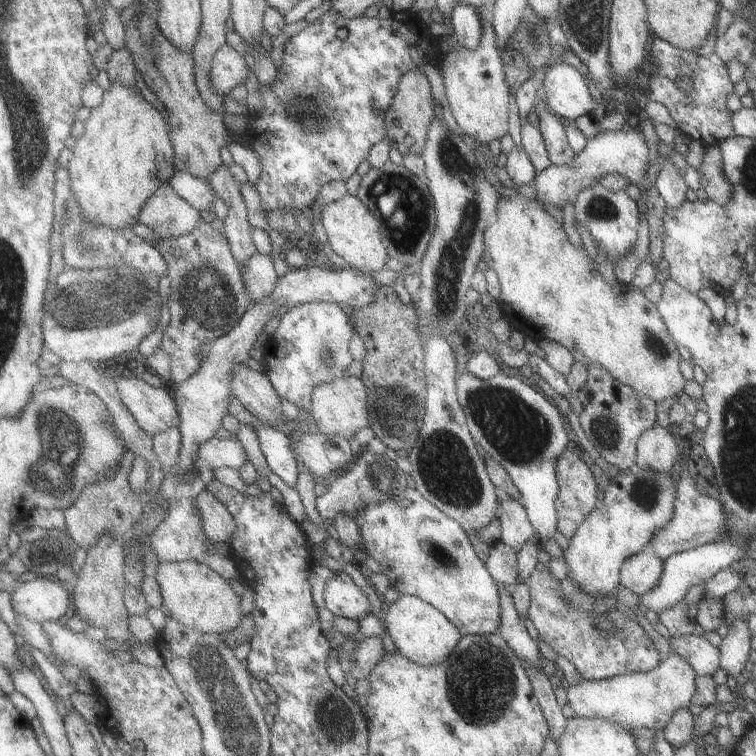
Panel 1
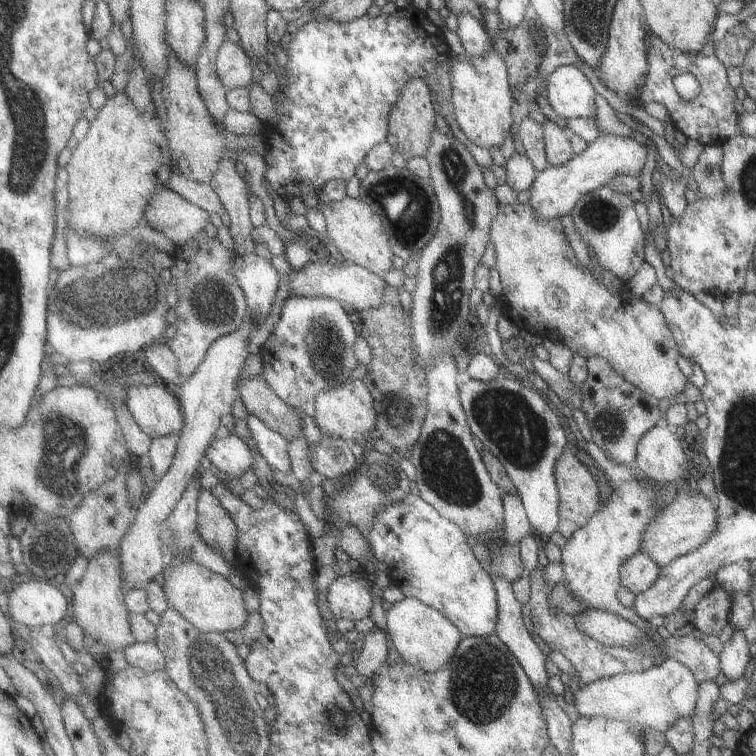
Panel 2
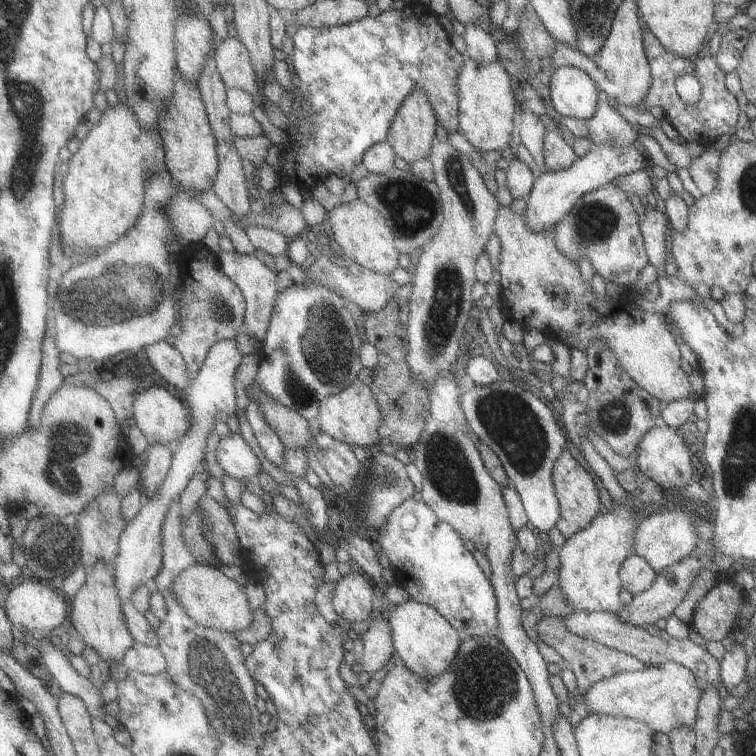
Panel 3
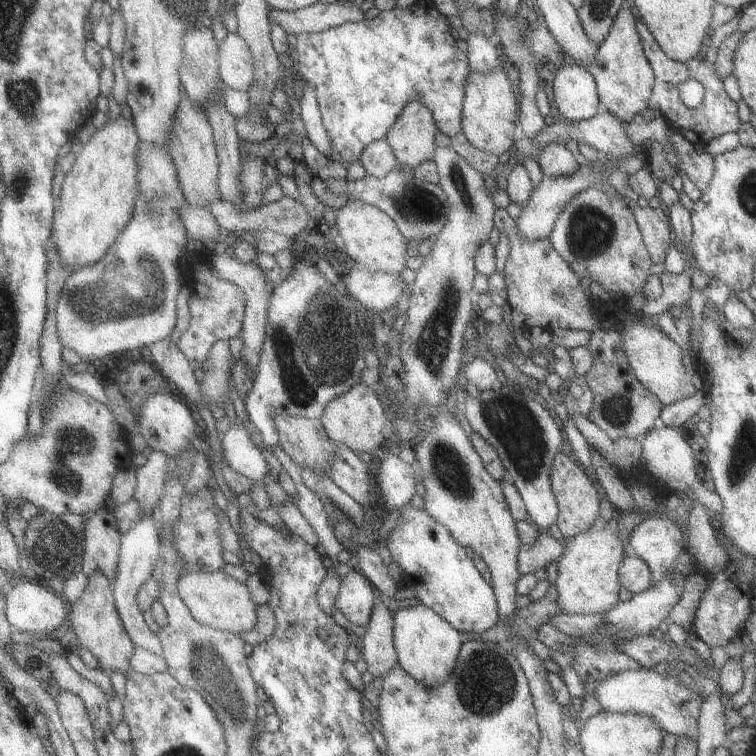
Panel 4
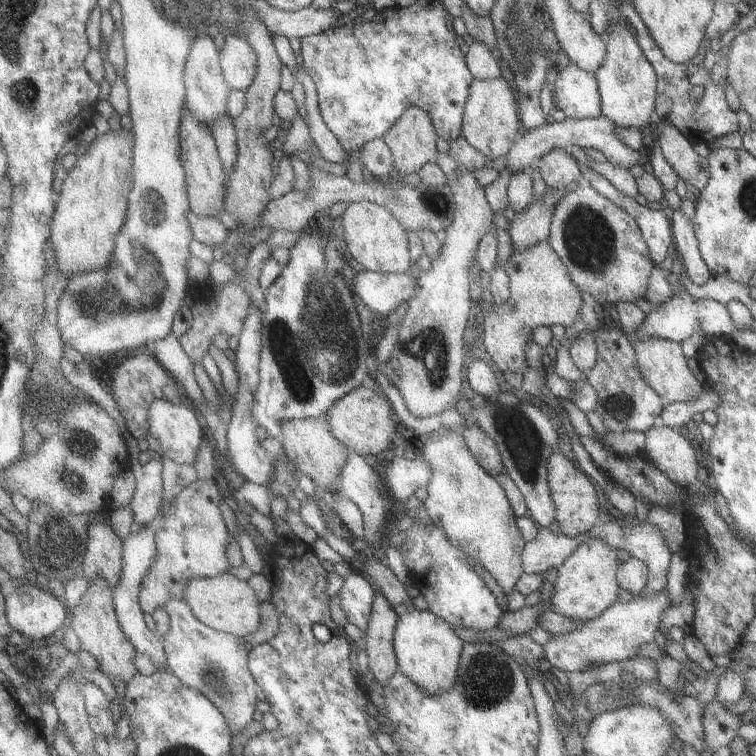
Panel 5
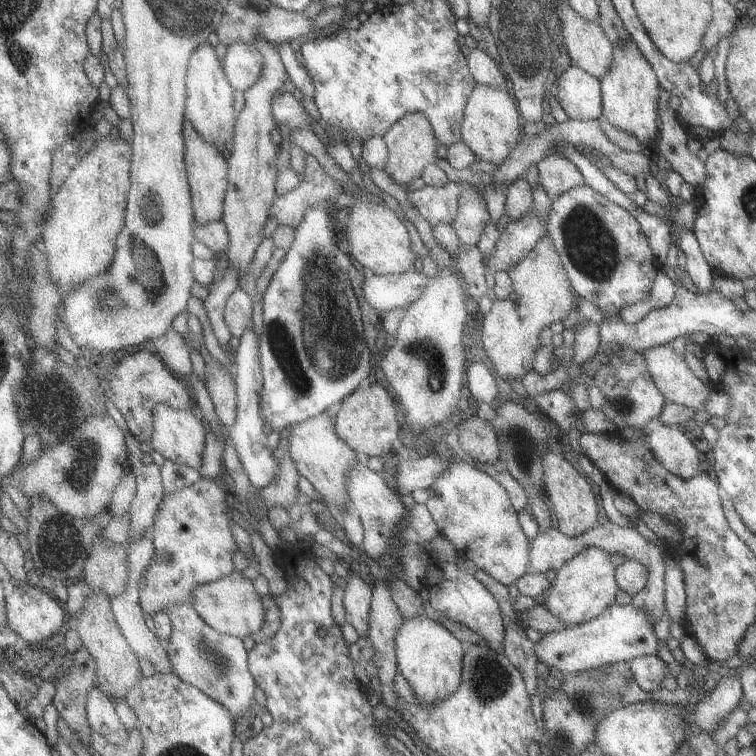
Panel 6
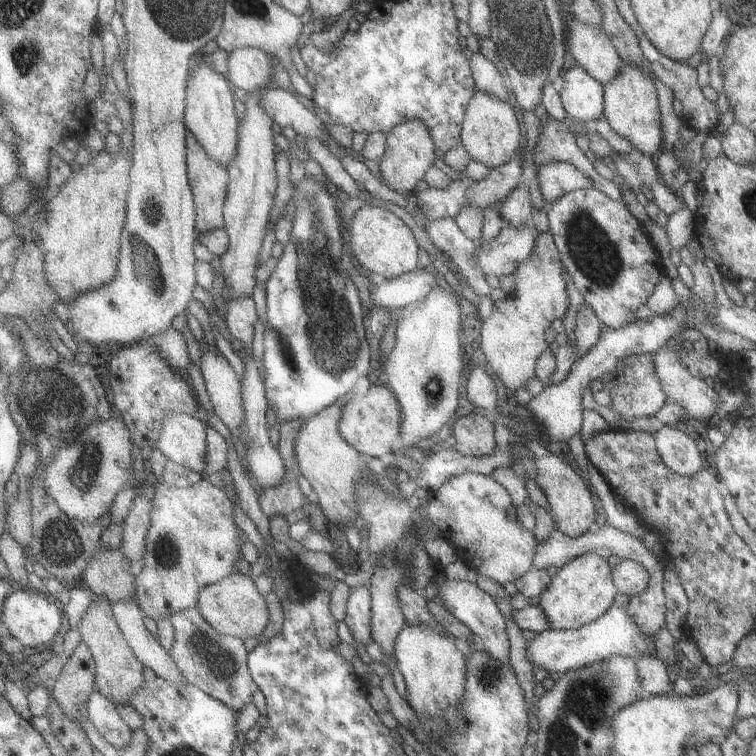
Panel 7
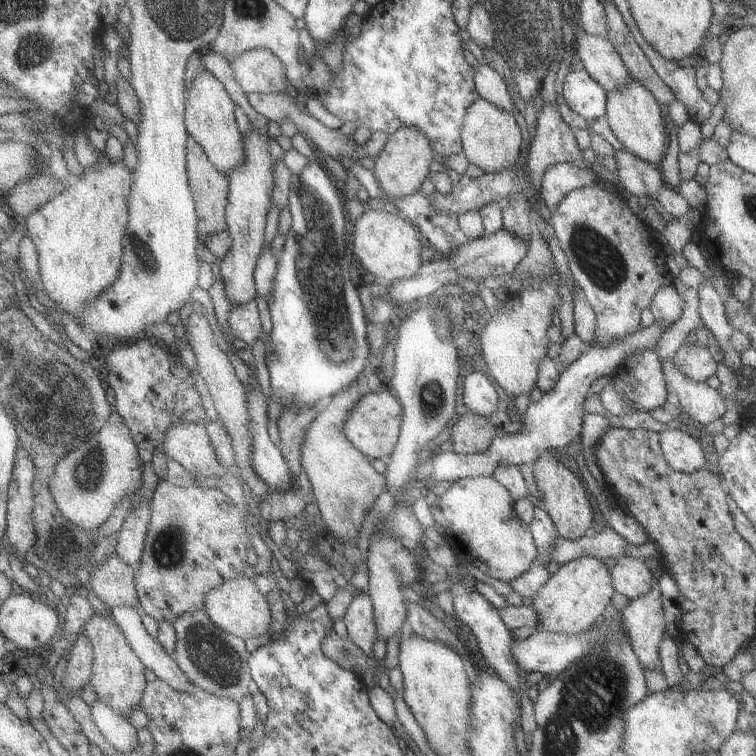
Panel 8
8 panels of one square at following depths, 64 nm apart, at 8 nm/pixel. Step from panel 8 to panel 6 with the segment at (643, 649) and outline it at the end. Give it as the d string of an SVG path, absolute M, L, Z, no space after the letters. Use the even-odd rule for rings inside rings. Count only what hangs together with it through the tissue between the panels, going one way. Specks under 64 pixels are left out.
M606 522L606 524L595 524L592 528L585 530L578 536L568 536L558 529L550 528L539 532L530 542L530 554L528 554L529 569L528 573L546 573L548 570L558 570L563 563L568 562L571 558L574 558L576 554L582 552L585 548L600 548L604 550L606 554L620 555L622 557L637 560L642 563L642 566L646 567L647 570L647 581L646 586L632 596L632 606L637 606L646 610L654 624L659 620L662 620L665 611L664 603L664 573L666 563L664 562L664 553L660 550L660 546L652 540L646 540L635 527L624 528L616 526L613 522Z

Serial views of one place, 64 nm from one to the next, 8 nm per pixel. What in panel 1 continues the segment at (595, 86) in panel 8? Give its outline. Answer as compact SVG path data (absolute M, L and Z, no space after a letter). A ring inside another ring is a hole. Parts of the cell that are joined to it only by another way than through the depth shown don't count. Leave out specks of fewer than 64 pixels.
M563 62L547 68L540 94L558 118L568 119L569 122L576 121L580 116L589 116L597 103L584 76Z

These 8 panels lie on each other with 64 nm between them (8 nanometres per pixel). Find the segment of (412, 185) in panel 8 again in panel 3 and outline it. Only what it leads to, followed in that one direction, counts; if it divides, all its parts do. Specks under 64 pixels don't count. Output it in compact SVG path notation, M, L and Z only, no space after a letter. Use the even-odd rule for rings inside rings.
M414 90L409 97L404 98L387 138L394 146L396 158L412 164L430 156L436 128L432 107L424 90Z

